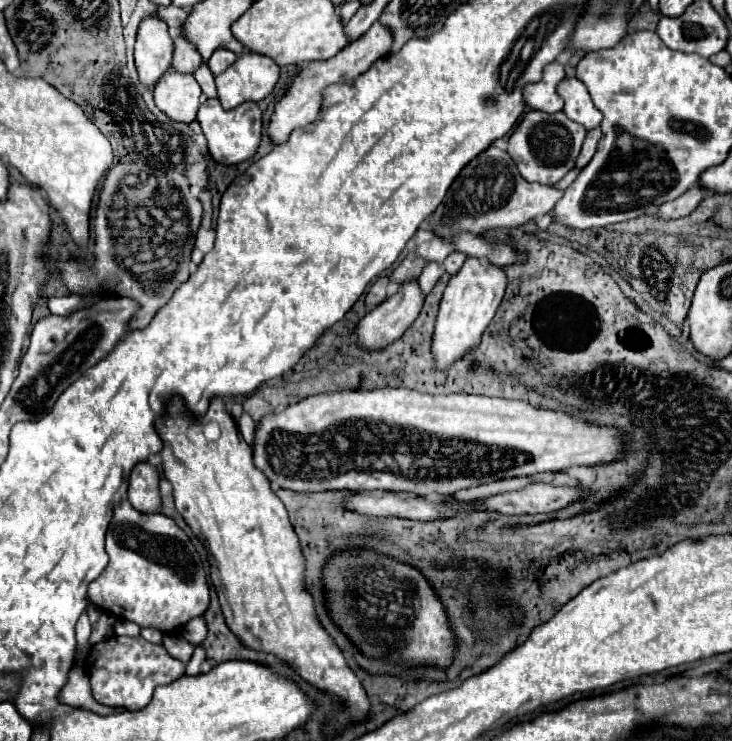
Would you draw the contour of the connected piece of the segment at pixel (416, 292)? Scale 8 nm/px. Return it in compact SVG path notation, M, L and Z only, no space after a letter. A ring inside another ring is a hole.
M406 282L402 284L402 288L390 296L388 300L384 300L380 306L376 306L374 310L370 310L358 324L354 330L354 344L362 350L374 350L374 348L386 348L386 344L392 344L394 340L398 340L406 328L416 320L420 308L424 304L424 296L418 288L418 282Z

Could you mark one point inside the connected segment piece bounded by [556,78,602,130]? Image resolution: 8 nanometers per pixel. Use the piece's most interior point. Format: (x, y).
(578, 106)

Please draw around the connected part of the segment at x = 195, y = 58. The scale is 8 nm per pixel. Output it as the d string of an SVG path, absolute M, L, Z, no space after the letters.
M178 36L174 40L174 62L172 62L176 72L194 74L198 70L198 64L202 64L198 50L184 36Z

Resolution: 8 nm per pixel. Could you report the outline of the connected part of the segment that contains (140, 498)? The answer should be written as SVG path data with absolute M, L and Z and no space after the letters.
M148 462L138 464L138 468L132 470L132 486L128 488L128 500L132 502L132 506L146 514L158 512L162 506L158 484L160 484L158 468Z

